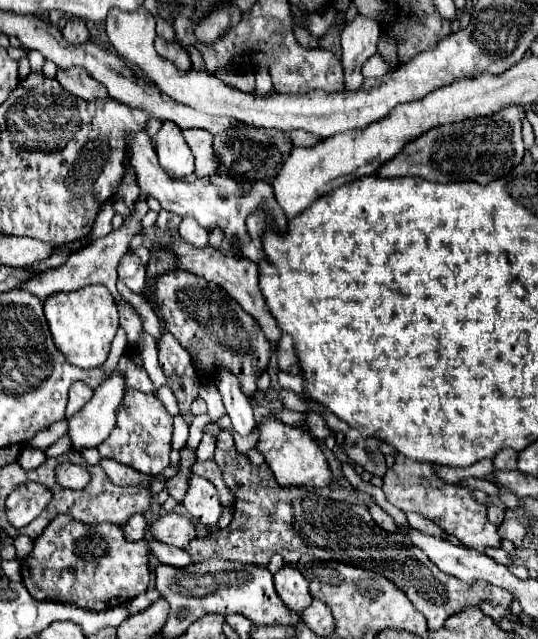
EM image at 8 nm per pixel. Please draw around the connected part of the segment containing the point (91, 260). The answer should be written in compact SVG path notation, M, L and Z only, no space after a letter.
M140 194L140 200L136 202L136 214L130 216L130 218L124 218L124 226L120 230L112 230L106 238L100 238L100 240L94 240L92 244L88 244L86 248L70 254L68 262L64 262L62 266L58 268L52 268L52 270L46 270L46 272L40 272L36 274L34 278L26 280L22 284L22 290L38 296L40 300L46 300L48 296L56 294L56 292L70 292L70 290L78 290L82 286L88 286L88 284L104 284L114 296L118 294L116 290L116 266L120 262L120 258L128 252L128 246L130 246L130 240L132 236L142 230L142 218L144 214L148 212L148 204L144 202L146 200L146 194Z

